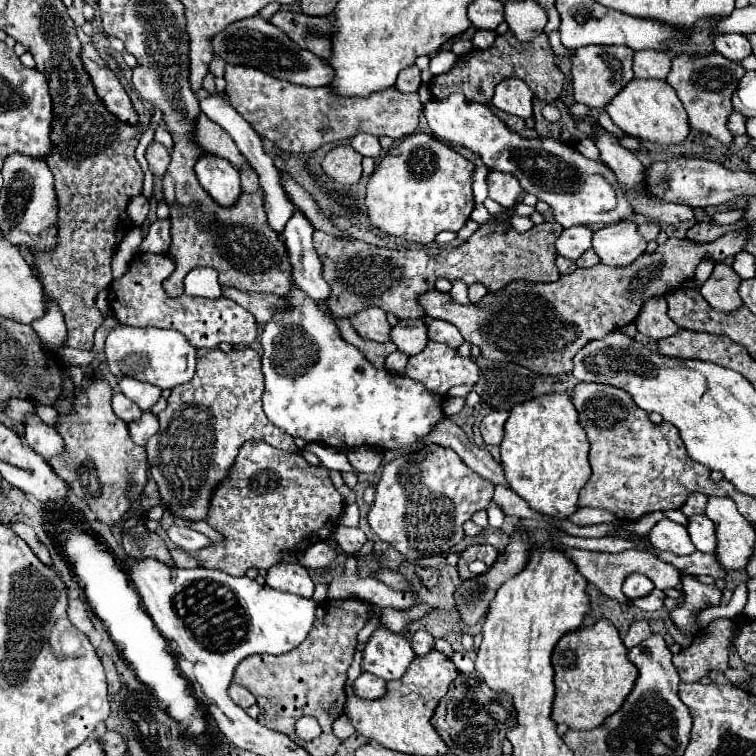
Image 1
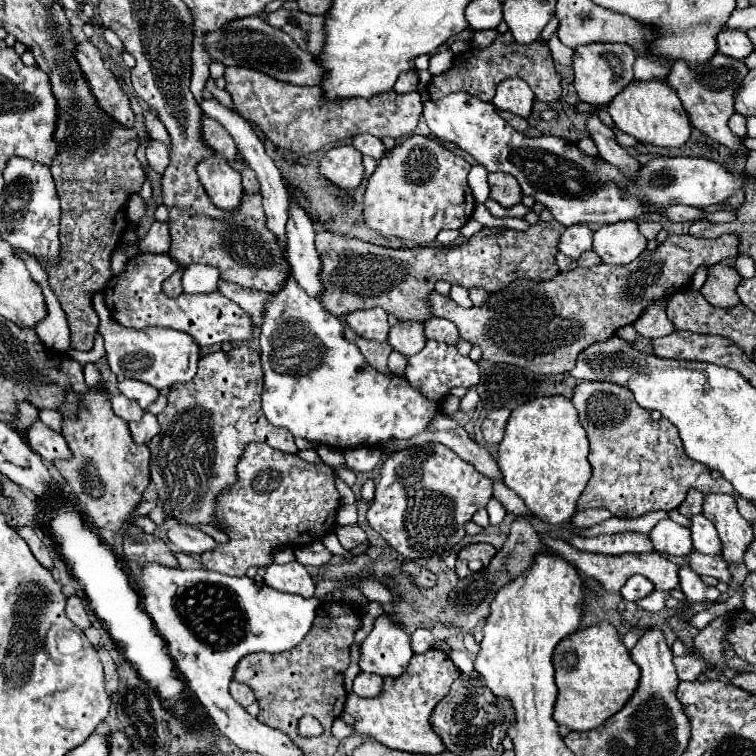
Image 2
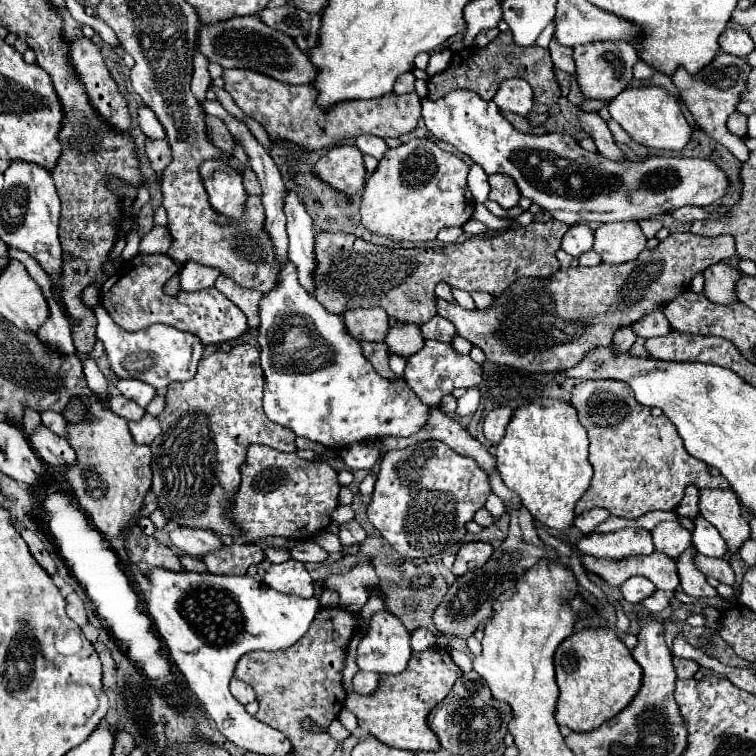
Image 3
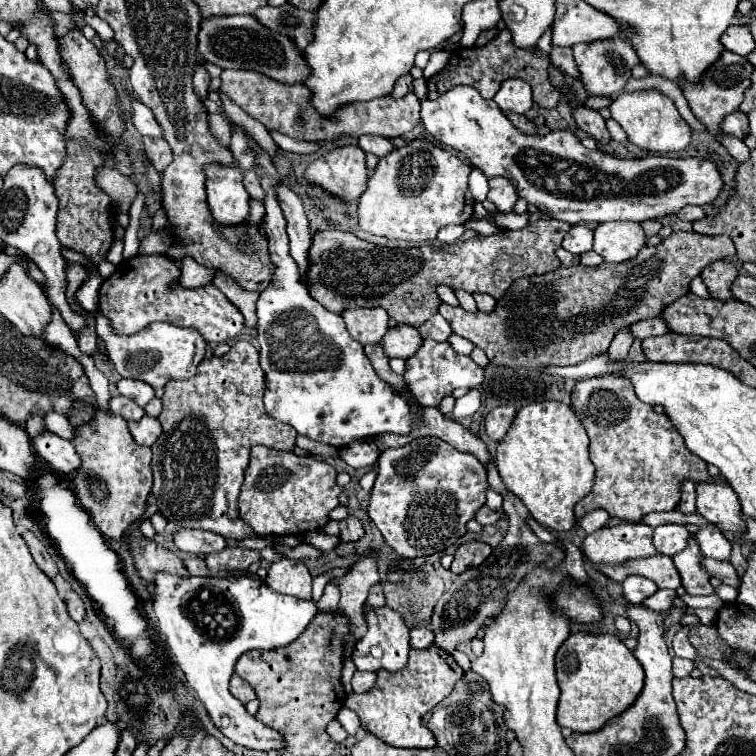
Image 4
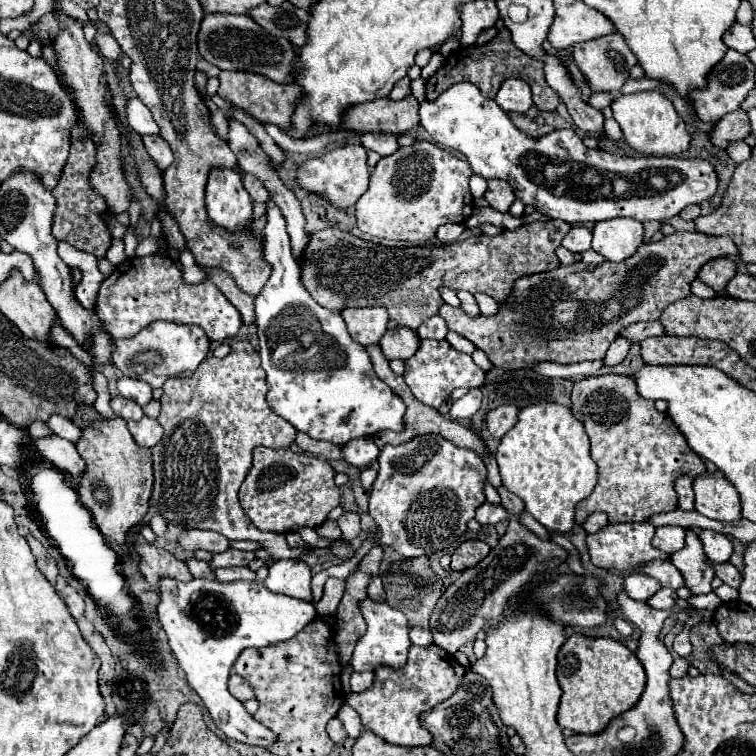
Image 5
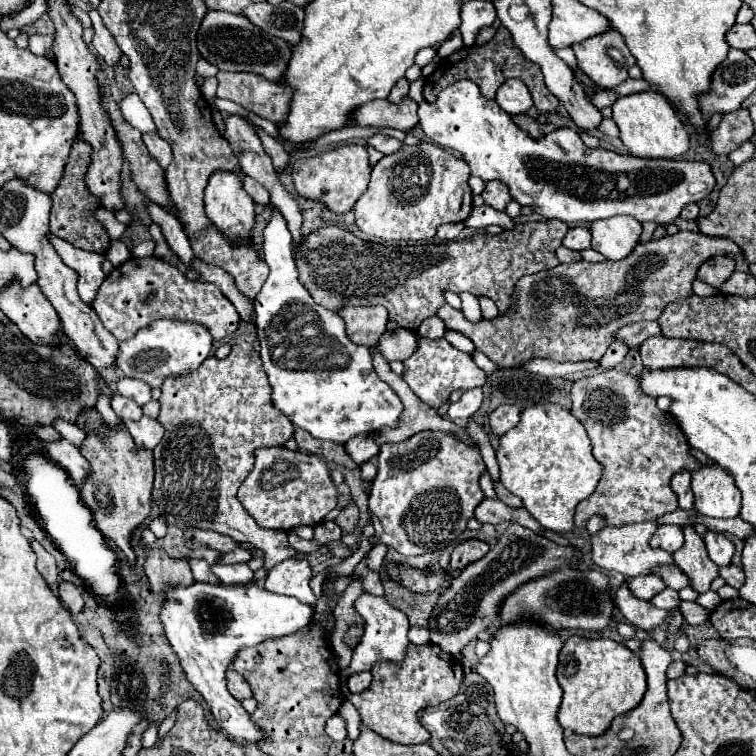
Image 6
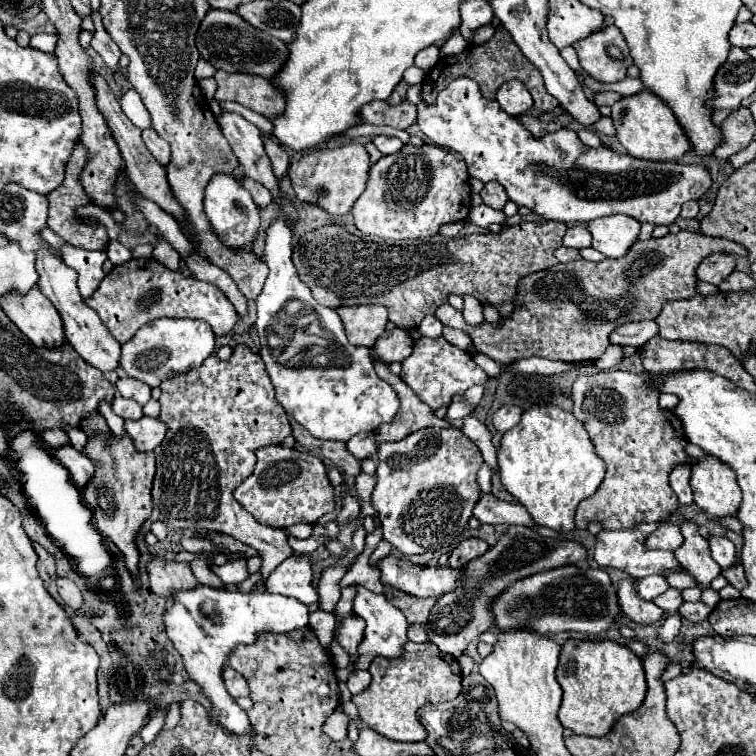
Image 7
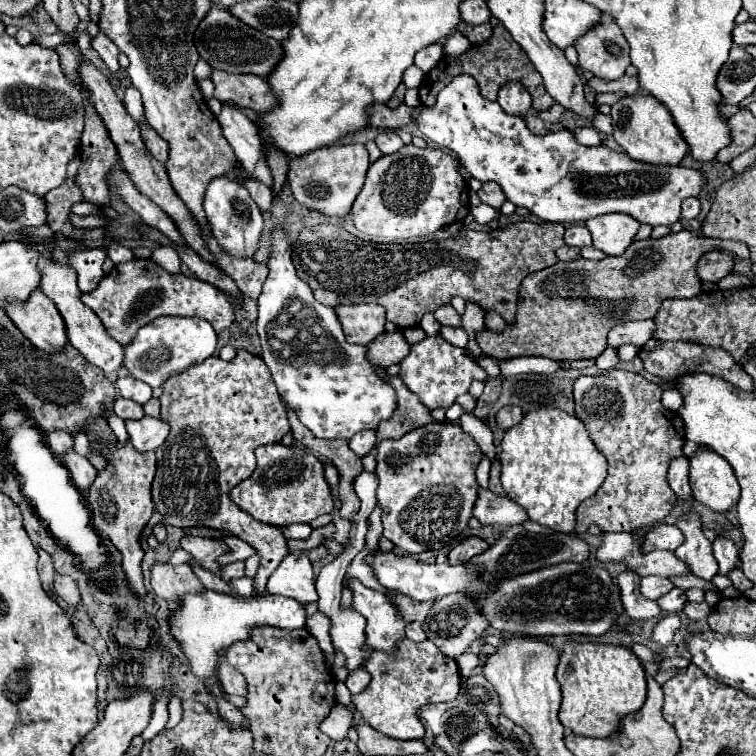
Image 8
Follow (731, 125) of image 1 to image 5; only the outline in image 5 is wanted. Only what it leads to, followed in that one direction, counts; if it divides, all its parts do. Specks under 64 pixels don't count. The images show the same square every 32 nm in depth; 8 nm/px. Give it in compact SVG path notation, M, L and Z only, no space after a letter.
M736 110L736 112L724 116L724 120L720 120L720 124L716 126L716 130L710 136L718 148L724 148L726 142L744 140L750 132L752 132L752 128L750 128L748 114L744 110Z

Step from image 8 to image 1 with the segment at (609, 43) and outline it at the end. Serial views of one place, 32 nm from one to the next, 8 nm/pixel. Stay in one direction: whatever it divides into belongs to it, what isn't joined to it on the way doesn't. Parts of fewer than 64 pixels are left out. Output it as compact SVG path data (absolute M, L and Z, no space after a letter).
M582 46L572 54L572 86L574 100L590 110L602 110L606 104L634 78L632 74L634 52L626 46Z

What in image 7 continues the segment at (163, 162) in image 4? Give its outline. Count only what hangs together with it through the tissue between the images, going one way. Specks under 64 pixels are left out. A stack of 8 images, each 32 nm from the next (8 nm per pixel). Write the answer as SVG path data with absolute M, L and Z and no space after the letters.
M144 130L144 132L142 132L142 140L144 140L146 148L150 150L150 154L152 154L162 166L168 166L168 160L170 160L168 142L162 140L154 130Z

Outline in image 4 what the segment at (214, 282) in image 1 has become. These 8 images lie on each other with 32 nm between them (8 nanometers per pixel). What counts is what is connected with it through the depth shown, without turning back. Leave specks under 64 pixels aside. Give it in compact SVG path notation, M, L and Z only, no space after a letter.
M192 258L182 260L182 274L180 274L180 284L184 288L202 288L212 284L212 268L206 268Z

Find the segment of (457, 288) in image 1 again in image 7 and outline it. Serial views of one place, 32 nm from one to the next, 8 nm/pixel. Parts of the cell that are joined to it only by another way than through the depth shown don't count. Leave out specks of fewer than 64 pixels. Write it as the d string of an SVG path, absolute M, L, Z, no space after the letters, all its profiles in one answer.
M462 296L462 298L464 298L464 310L462 310L464 320L472 326L482 324L482 320L484 320L482 318L482 304L474 296Z

